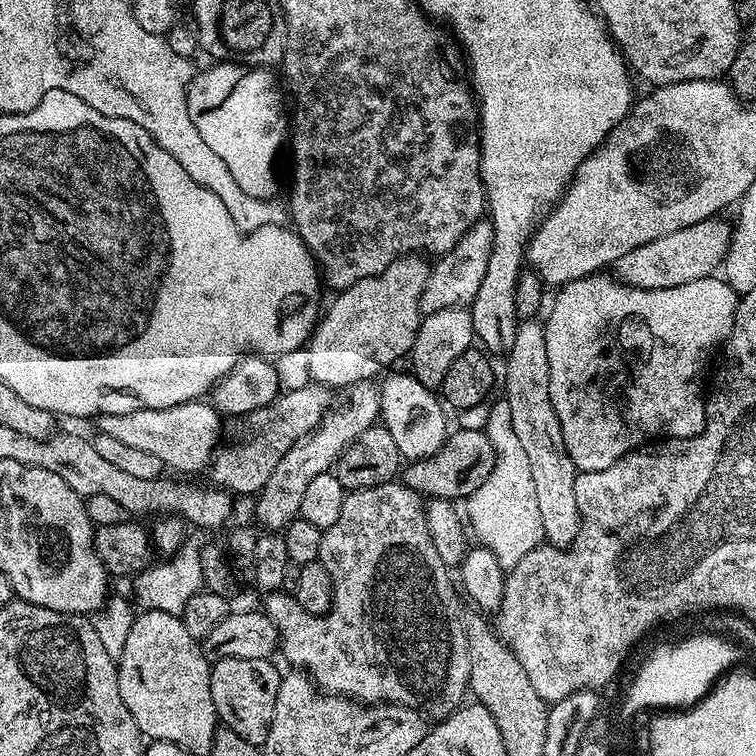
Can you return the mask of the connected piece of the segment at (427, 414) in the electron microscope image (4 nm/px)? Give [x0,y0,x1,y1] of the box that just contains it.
[379,371,450,462]

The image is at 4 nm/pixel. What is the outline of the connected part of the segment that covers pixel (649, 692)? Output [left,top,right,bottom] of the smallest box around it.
[629,634,741,710]

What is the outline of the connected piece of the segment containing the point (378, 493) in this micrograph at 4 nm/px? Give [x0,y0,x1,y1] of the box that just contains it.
[262,482,469,709]

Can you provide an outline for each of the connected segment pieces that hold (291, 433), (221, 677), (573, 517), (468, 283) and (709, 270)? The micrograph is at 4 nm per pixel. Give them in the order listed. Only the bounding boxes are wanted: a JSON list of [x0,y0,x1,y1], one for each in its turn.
[[211,382,334,497],[210,658,282,746],[502,319,580,550],[420,218,492,314],[615,218,732,288]]

